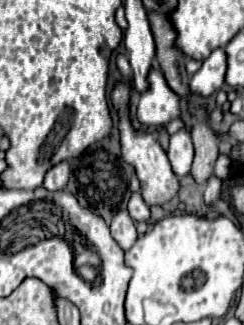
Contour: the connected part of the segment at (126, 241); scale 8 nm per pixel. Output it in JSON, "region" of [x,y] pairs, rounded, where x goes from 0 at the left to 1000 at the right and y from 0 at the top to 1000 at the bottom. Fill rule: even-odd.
{"region":[[[488,646],[471,652],[463,677],[455,677],[455,726],[480,738],[480,751],[504,769],[529,769],[553,738],[561,738],[561,708],[553,708],[553,683],[537,677],[520,646]]]}

